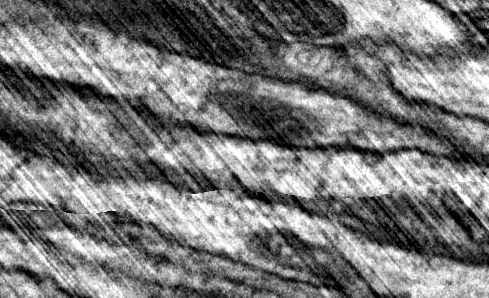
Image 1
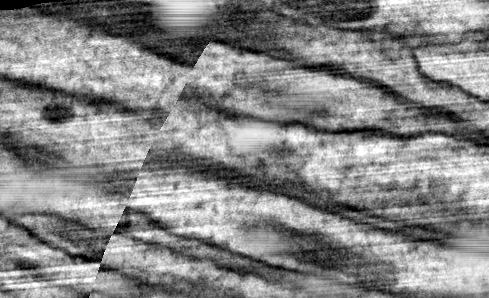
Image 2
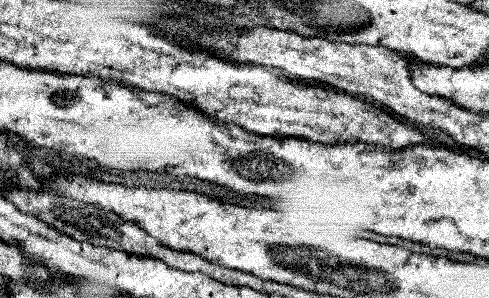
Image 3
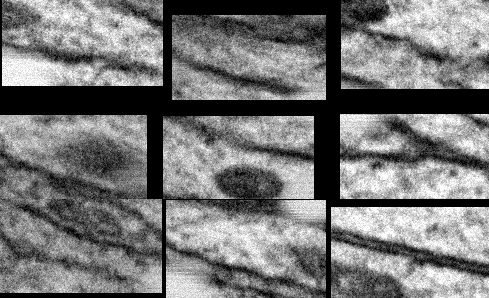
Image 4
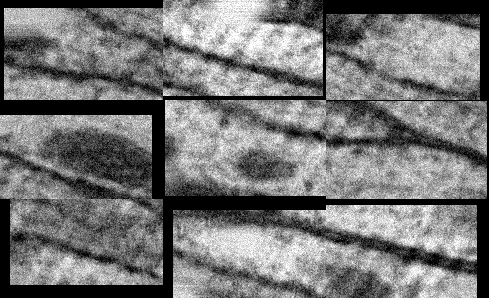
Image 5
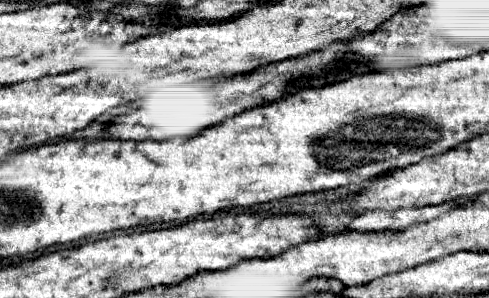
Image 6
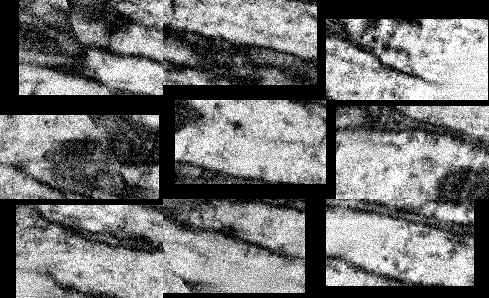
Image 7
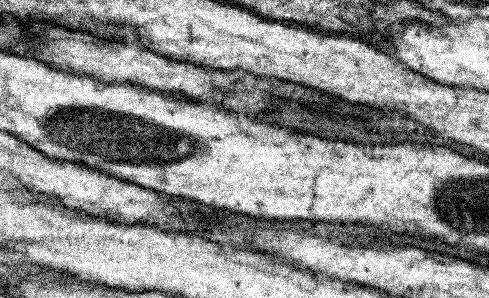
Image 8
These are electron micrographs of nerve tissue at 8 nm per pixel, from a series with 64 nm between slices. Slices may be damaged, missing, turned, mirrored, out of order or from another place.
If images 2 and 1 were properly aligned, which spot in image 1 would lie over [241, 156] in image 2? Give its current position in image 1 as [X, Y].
[215, 171]

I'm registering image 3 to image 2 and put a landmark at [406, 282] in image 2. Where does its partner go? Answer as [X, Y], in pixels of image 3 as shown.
[399, 296]

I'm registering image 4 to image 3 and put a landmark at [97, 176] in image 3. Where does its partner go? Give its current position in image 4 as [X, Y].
[80, 191]

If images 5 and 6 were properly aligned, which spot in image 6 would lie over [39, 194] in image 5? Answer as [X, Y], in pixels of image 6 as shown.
[437, 179]

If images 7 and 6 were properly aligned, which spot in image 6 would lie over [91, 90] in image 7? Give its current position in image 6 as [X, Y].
[424, 77]

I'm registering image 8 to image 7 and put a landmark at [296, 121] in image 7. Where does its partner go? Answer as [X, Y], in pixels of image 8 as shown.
[293, 154]

